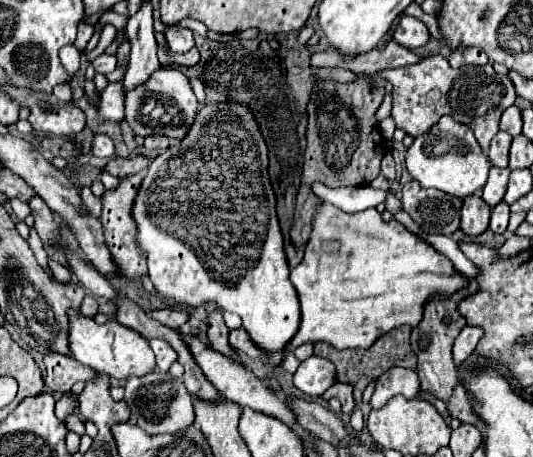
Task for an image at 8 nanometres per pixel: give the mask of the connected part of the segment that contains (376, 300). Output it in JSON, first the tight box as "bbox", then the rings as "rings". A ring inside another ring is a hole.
{"bbox":[286,202,468,350],"rings":[[[328,202],[316,206],[312,232],[304,248],[304,258],[296,268],[290,270],[290,280],[300,298],[302,322],[300,330],[290,340],[286,350],[294,350],[306,342],[322,340],[338,350],[368,348],[378,336],[390,332],[392,328],[398,328],[402,324],[416,328],[422,320],[422,310],[428,300],[436,296],[450,298],[454,292],[468,286],[466,276],[462,276],[444,254],[418,240],[400,222],[384,222],[376,208],[346,214]]]}

